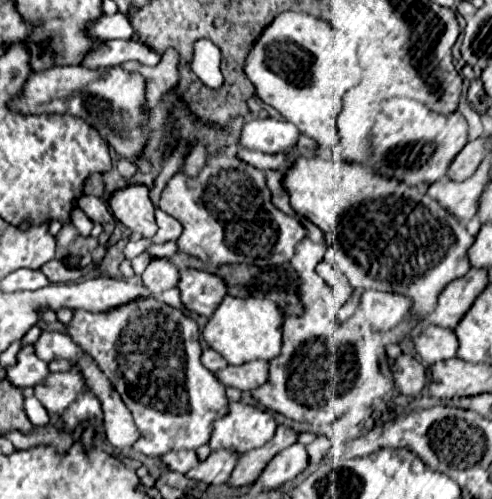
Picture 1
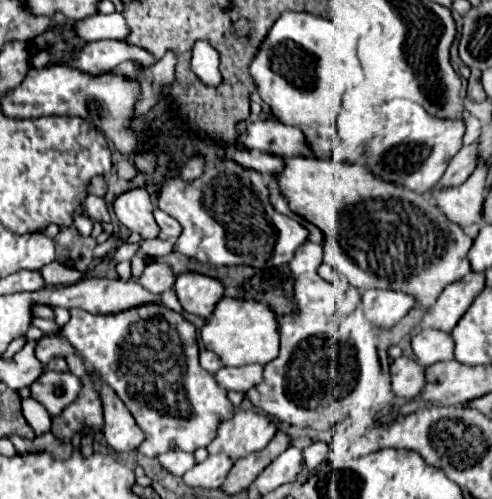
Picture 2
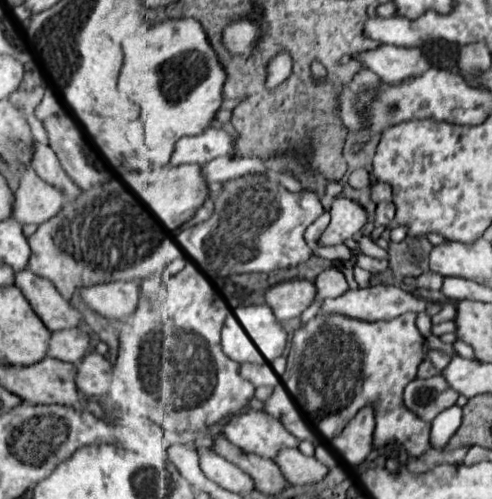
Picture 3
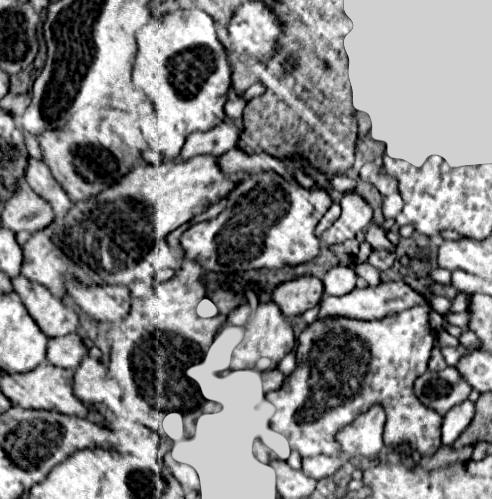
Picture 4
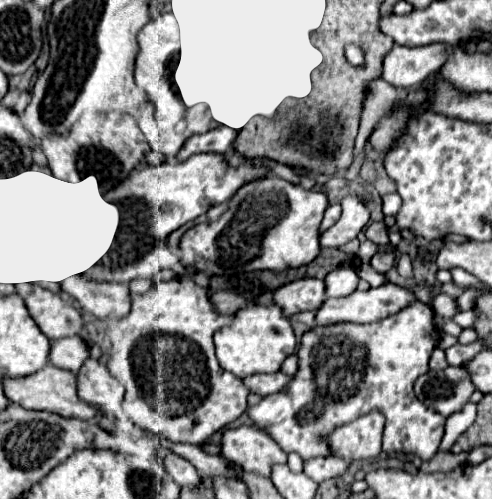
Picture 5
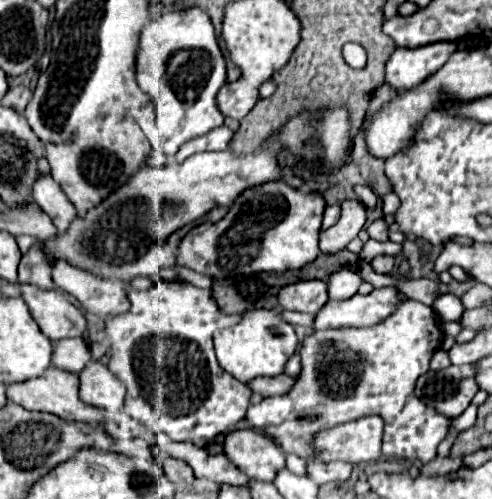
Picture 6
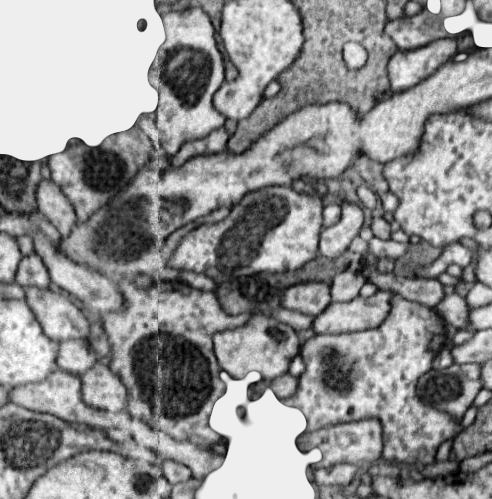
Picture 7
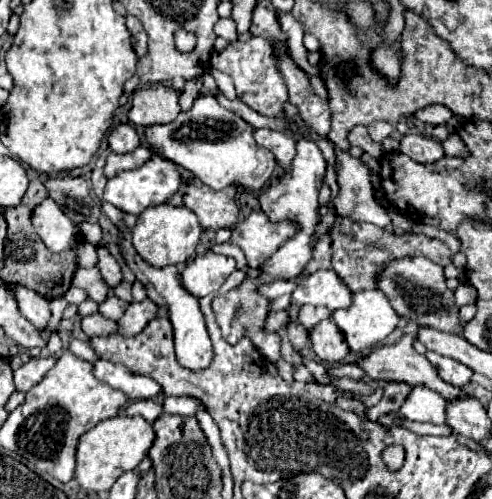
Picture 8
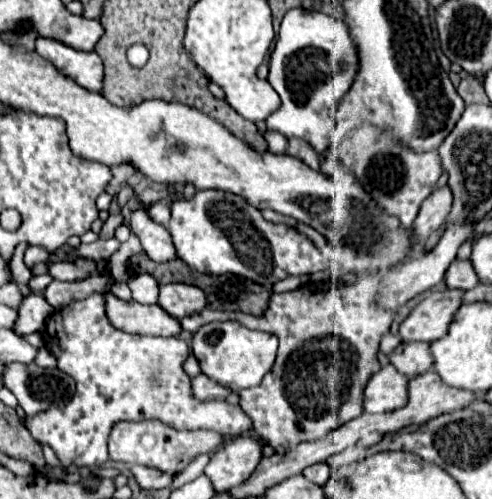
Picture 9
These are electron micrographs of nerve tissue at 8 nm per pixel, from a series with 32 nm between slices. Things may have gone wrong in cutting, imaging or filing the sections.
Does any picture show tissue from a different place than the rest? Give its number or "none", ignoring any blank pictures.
8

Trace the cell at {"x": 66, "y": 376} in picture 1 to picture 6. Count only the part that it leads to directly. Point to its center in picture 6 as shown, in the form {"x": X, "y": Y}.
{"x": 450, "y": 391}

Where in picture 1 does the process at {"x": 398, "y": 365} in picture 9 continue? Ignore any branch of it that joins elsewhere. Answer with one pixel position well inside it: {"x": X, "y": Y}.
{"x": 433, "y": 345}

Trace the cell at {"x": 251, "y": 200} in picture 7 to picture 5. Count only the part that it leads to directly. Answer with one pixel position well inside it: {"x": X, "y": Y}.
{"x": 271, "y": 225}

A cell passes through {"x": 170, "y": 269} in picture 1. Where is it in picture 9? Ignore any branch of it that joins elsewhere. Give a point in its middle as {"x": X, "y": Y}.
{"x": 144, "y": 291}

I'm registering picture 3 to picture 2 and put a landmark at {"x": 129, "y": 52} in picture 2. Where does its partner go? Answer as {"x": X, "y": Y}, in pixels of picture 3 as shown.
{"x": 356, "y": 56}

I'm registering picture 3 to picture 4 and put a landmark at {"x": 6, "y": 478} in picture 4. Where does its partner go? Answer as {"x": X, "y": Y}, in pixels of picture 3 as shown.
{"x": 11, "y": 475}

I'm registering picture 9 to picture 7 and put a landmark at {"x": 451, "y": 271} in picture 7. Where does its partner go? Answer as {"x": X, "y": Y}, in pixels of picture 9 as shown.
{"x": 40, "y": 271}

